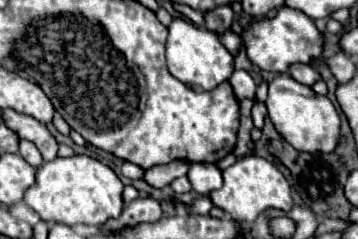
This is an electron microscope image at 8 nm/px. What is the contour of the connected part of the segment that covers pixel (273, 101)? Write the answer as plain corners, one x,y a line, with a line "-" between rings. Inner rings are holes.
279,73
269,83
269,97
265,101
265,107
269,111
269,119
273,121
279,135
289,141
297,151
313,153
331,153
339,143
339,113
335,105
323,97
317,95
311,87
297,83
287,73

